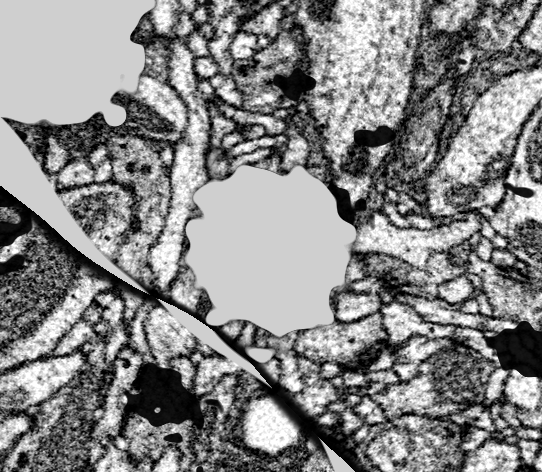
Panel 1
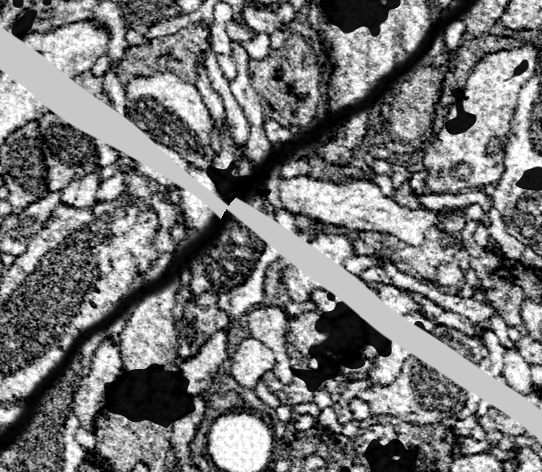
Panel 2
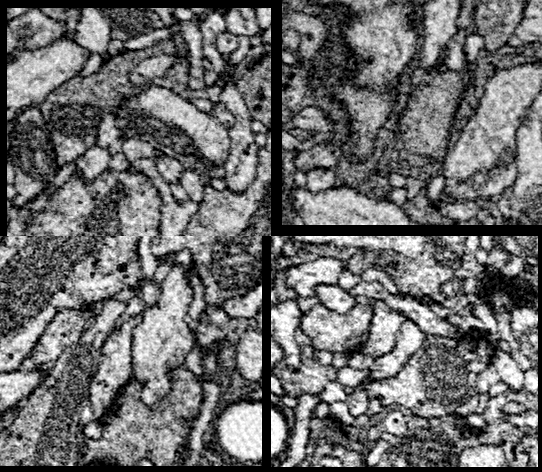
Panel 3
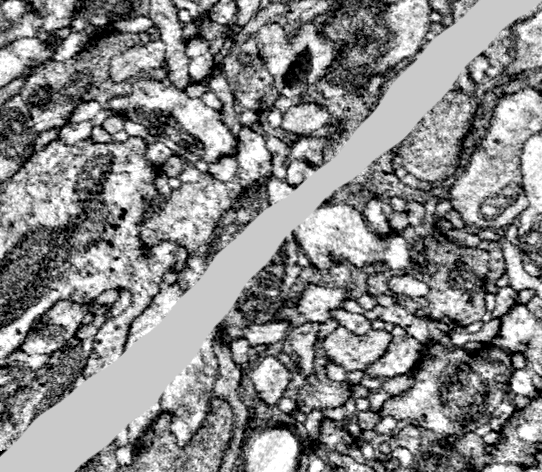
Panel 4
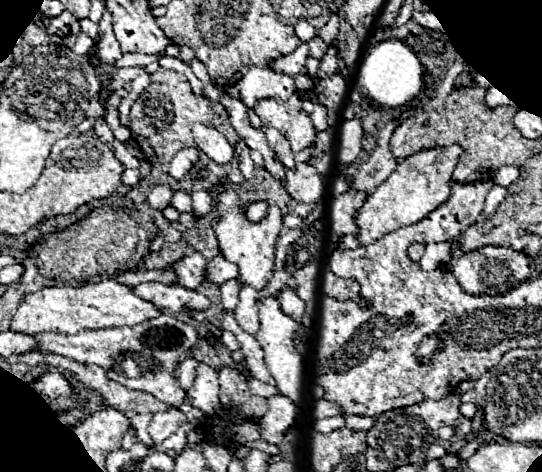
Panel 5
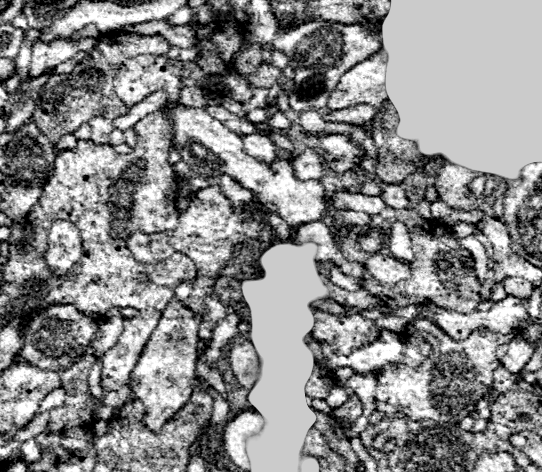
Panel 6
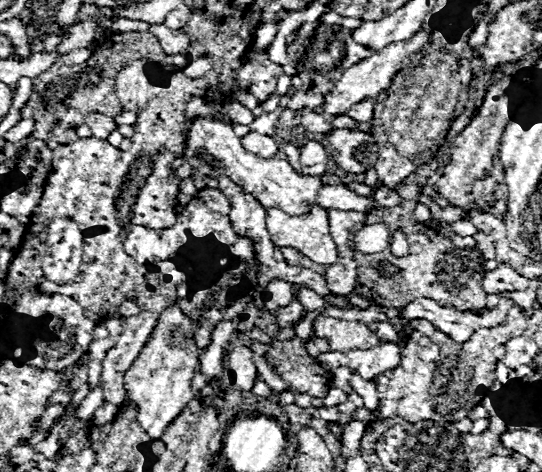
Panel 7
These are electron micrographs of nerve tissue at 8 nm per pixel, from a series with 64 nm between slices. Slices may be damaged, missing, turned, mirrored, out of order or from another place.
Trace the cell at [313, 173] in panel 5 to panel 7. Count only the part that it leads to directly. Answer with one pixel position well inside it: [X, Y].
[278, 293]

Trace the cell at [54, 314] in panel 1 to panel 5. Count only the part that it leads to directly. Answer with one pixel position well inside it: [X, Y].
[362, 357]

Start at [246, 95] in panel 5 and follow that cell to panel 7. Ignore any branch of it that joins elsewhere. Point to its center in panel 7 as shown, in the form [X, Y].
[384, 357]

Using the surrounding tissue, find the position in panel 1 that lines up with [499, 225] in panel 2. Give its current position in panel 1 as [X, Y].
[502, 246]

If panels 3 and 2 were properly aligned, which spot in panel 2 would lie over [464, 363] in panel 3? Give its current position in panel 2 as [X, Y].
[469, 351]

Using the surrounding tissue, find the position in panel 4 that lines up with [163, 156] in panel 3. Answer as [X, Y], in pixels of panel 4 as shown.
[144, 136]

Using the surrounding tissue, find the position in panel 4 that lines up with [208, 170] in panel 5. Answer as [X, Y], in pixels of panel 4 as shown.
[394, 262]

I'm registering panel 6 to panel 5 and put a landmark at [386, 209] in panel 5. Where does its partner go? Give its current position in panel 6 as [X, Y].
[177, 332]

